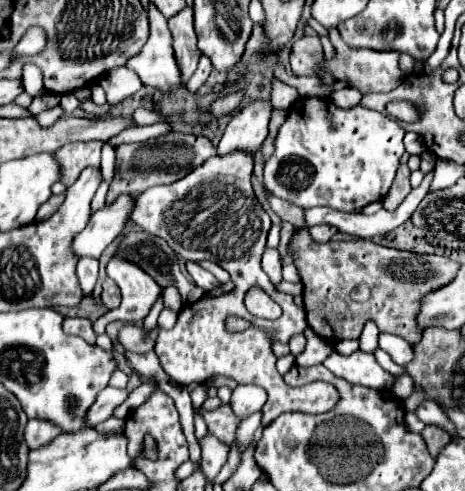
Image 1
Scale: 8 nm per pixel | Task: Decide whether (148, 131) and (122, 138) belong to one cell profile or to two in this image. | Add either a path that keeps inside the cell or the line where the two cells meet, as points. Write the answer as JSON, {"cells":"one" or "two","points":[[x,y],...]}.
{"cells":"one","points":[[135,133]]}

